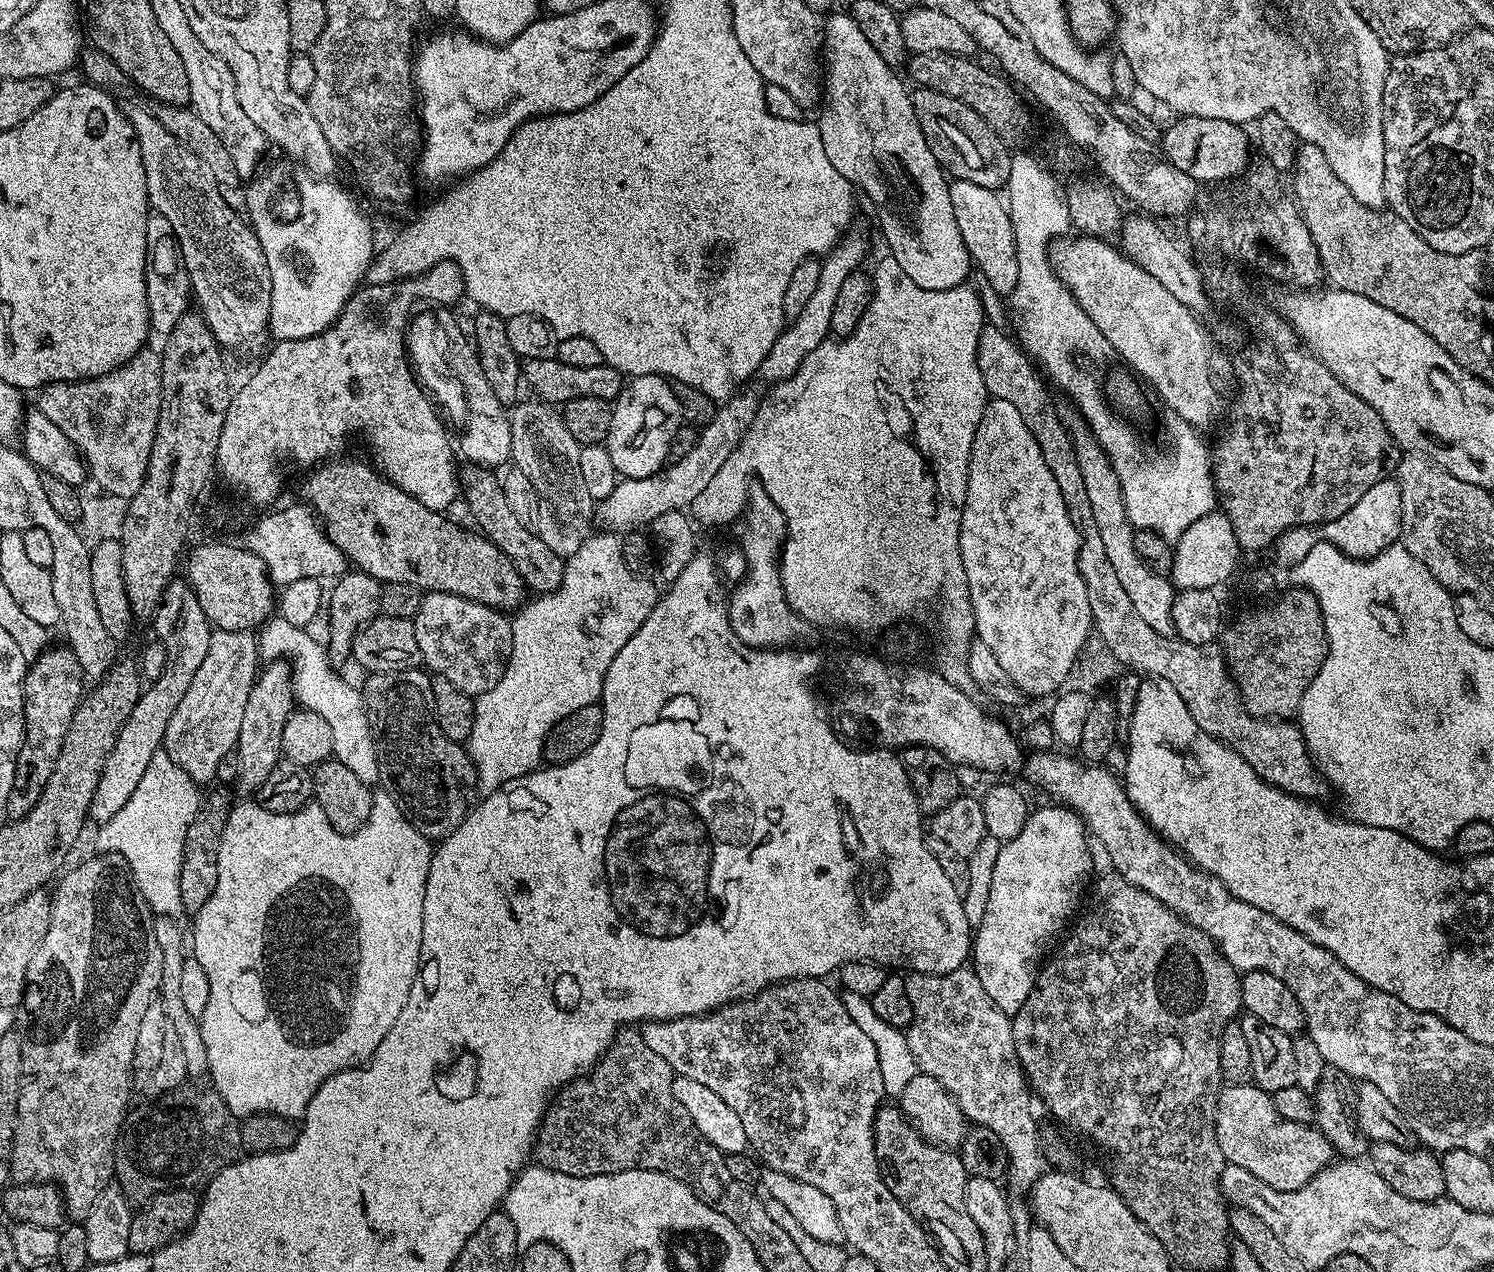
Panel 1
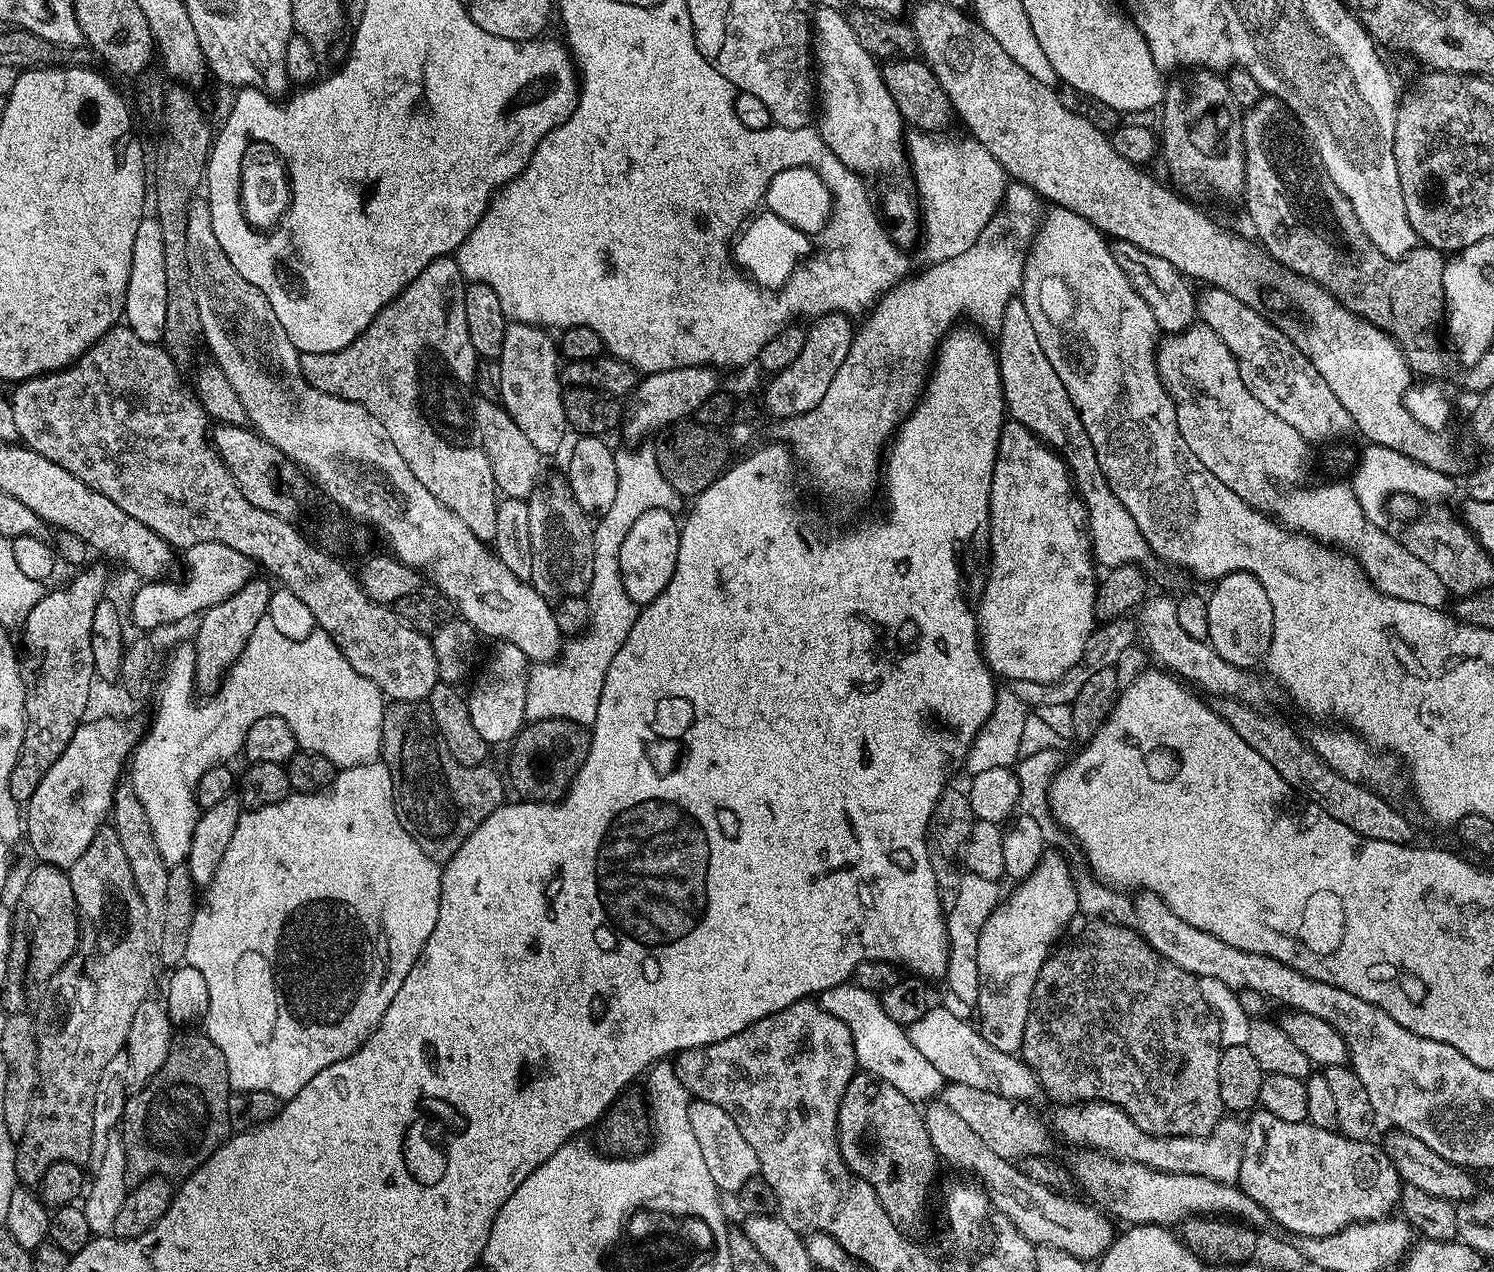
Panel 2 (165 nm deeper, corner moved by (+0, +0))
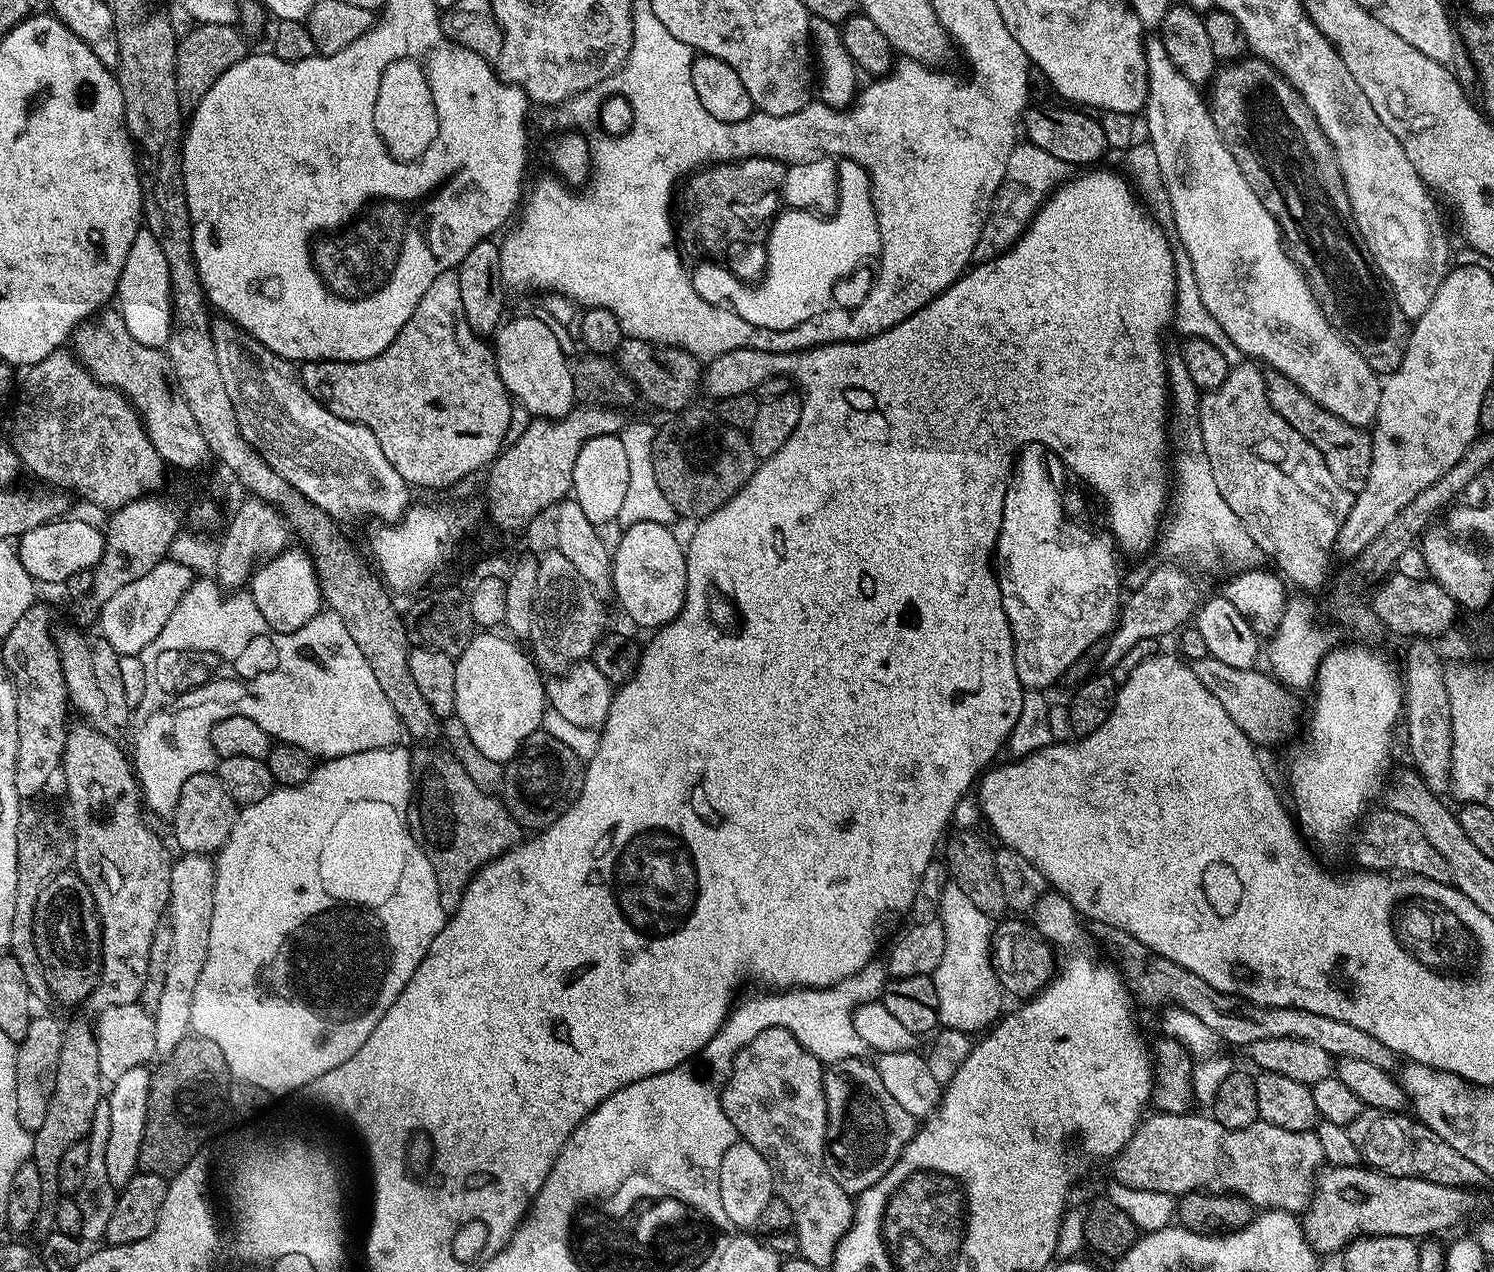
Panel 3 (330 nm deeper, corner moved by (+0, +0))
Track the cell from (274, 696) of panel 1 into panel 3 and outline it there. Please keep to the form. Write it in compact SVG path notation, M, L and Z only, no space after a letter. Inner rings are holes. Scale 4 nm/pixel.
M190 852L179 858L181 860L177 859L172 865L167 910L174 942L170 946L170 962L166 966L166 986L162 986L162 999L158 1001L153 1015L154 1040L150 1043L160 1058L171 1054L178 1042L190 1034L190 1006L194 1006L194 986L198 986L202 966L206 966L206 954L210 950L210 918L214 918L216 865L213 857Z

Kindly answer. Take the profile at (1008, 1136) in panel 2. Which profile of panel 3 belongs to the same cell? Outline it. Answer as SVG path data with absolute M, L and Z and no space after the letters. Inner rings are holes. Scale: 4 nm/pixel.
M1157 1111L1155 1115L1141 1119L1130 1142L1126 1142L1126 1146L1111 1161L1111 1179L1115 1183L1134 1186L1138 1190L1158 1190L1174 1198L1201 1190L1231 1192L1234 1196L1246 1198L1257 1209L1293 1214L1303 1213L1312 1201L1316 1178L1326 1164L1322 1154L1322 1142L1318 1142L1315 1131L1282 1130L1278 1126L1263 1122L1245 1128L1227 1128L1208 1114L1192 1116L1193 1114Z

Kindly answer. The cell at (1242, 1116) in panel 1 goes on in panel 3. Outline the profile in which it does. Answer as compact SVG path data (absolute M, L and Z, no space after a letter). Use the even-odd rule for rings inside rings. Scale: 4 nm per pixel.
M1328 1166L1316 1178L1312 1201L1302 1213L1302 1227L1317 1254L1339 1253L1358 1236L1426 1238L1462 1223L1475 1210L1476 1196L1467 1188L1387 1176L1367 1166Z

